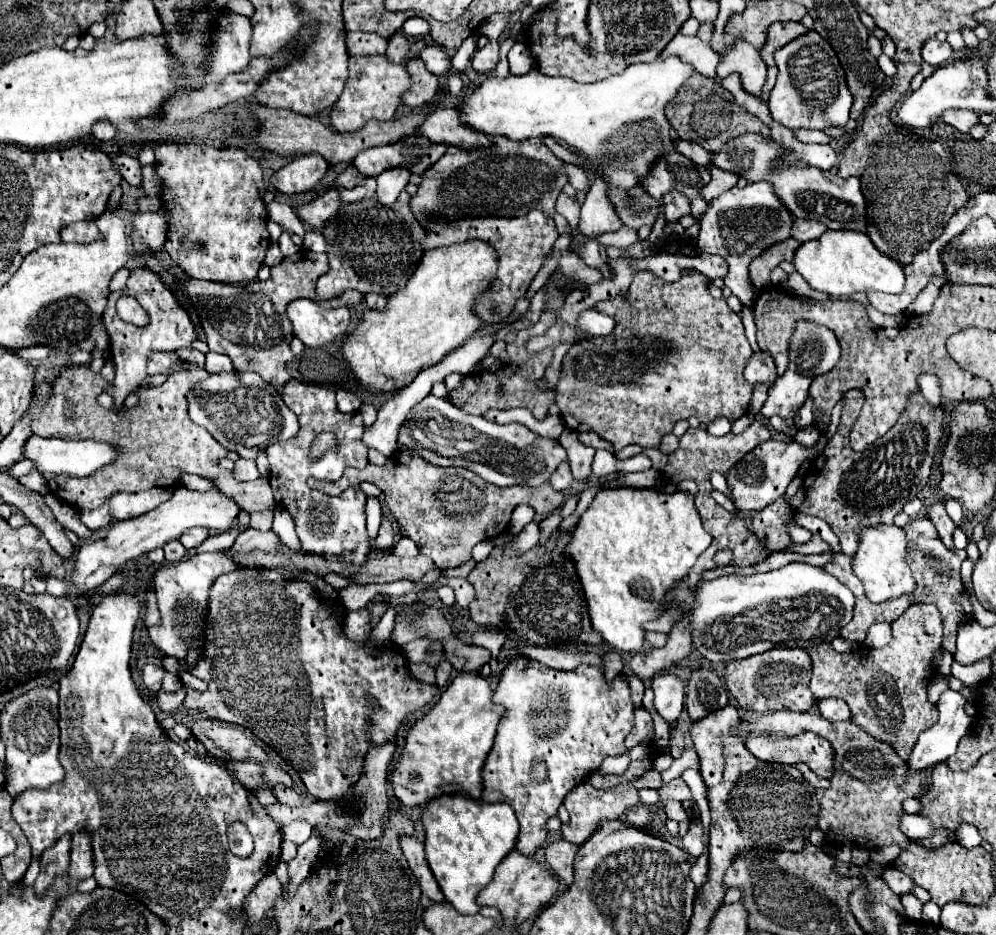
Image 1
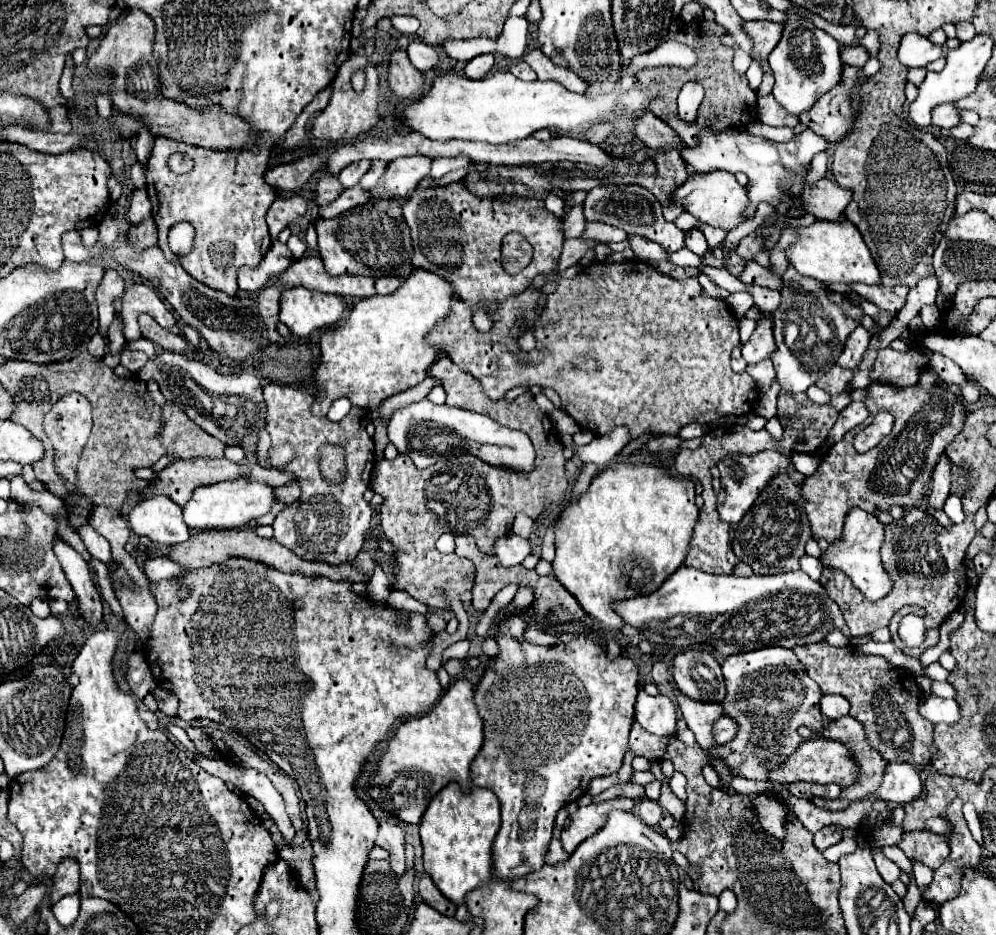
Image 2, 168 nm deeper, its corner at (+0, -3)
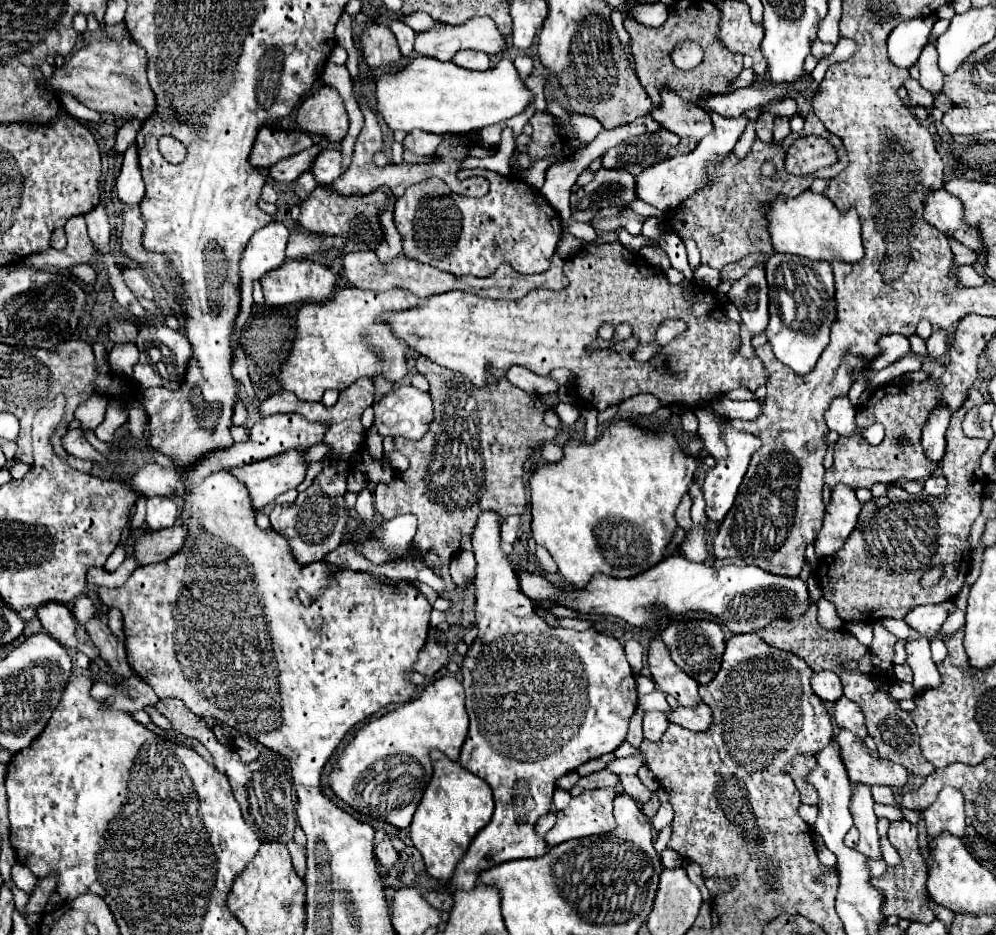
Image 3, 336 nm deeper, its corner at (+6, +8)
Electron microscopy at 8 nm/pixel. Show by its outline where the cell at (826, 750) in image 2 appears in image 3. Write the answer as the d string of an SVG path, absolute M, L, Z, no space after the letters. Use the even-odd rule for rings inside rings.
M841 729L833 741L839 745L841 761L851 783L889 787L903 787L907 783L907 771L901 765L871 755L867 745L847 729Z

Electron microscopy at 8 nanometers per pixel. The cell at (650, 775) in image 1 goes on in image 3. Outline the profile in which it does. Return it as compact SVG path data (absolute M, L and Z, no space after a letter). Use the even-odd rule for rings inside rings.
M603 769L603 771L597 771L597 773L591 773L587 777L581 777L579 783L569 791L573 797L587 791L587 789L601 789L601 787L615 787L619 783L619 775Z

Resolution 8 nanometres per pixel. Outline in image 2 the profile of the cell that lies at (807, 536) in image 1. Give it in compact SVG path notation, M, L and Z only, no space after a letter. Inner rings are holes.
M803 555L799 560L800 569L808 574L814 581L819 581L823 565L819 558Z

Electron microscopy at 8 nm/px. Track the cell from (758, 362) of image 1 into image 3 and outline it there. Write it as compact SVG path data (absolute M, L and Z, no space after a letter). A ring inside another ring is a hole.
M755 265L741 279L737 279L727 293L731 303L741 311L743 325L749 329L751 337L763 333L769 323L767 291L769 289L765 281L765 267Z

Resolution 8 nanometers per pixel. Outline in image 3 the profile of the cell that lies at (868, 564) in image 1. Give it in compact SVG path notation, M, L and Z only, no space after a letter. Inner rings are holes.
M837 485L837 489L833 489L831 503L825 509L823 527L815 541L817 557L835 555L841 549L841 545L845 545L845 541L857 527L861 507L863 505L857 499L855 491L847 485Z

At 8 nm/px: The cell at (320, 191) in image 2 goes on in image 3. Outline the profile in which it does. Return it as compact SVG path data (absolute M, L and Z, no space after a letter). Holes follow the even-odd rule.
M311 171L311 173L303 173L303 175L297 179L297 183L295 183L295 193L297 193L301 199L307 199L317 187L319 187L319 183L315 181L313 171Z

